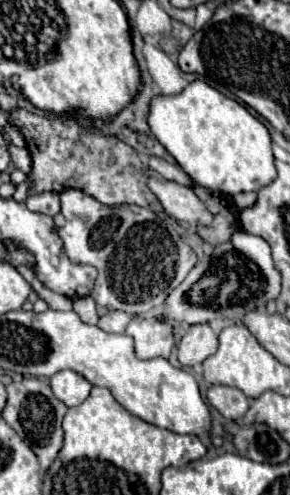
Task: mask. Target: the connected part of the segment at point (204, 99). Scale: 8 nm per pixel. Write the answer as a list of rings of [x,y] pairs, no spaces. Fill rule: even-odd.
[[[202,80],[190,82],[180,94],[174,96],[154,96],[148,106],[148,126],[158,142],[168,150],[170,156],[180,164],[180,168],[200,186],[208,188],[210,192],[236,196],[240,192],[256,192],[266,182],[274,180],[274,156],[272,156],[272,142],[266,126],[254,118],[240,102],[226,98],[212,86]]]

